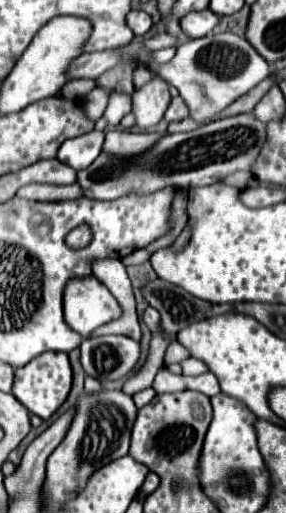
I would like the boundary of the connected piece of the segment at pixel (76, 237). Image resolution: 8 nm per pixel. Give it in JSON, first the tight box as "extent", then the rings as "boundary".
{"extent":[66,227,92,247],"boundary":[[[78,227],[78,229],[72,229],[70,235],[66,237],[66,243],[68,247],[86,247],[86,243],[92,241],[92,231],[88,231],[88,227]]]}

